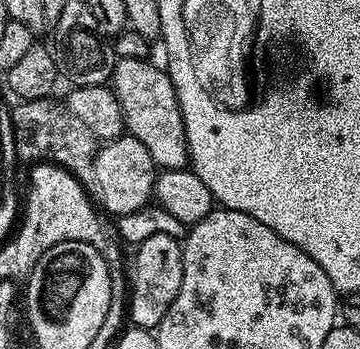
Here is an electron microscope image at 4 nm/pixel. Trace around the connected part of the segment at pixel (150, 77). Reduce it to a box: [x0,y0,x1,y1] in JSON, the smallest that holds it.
[110,59,189,170]

